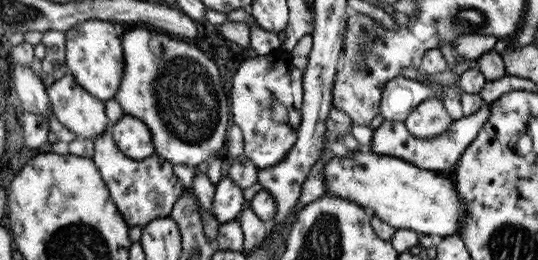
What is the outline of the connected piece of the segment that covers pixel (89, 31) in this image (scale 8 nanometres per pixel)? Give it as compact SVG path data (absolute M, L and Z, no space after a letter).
M88 20L64 33L64 65L74 81L88 95L105 103L114 99L123 73L123 52L121 37L117 36L111 22Z

